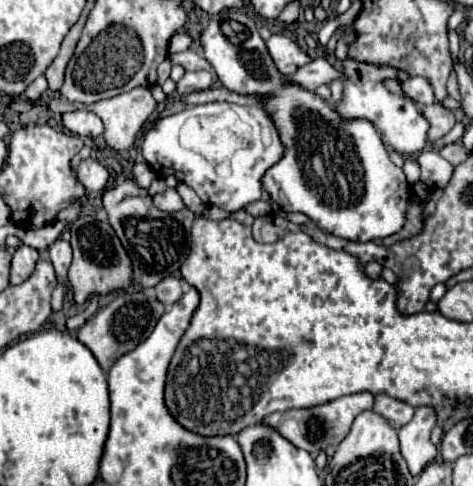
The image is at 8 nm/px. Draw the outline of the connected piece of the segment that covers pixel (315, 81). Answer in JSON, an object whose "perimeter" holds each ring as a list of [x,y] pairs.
{"perimeter":[[[324,57],[310,61],[292,75],[284,75],[284,81],[296,83],[308,91],[316,91],[316,87],[320,87],[322,83],[330,83],[334,79],[342,79],[342,73],[336,71]]]}

